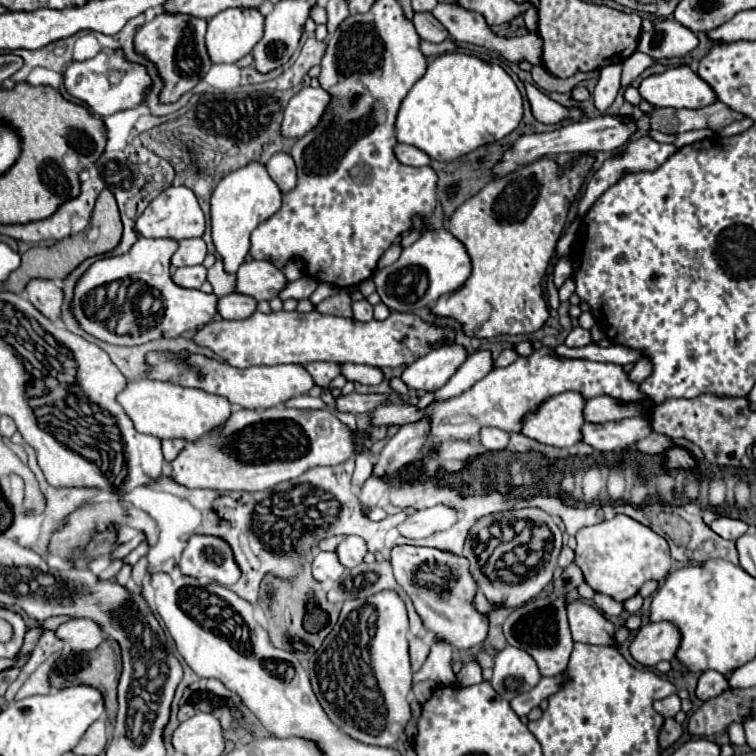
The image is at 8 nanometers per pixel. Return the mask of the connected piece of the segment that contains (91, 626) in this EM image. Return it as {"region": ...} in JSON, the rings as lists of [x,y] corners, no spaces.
{"region":[[[92,619],[68,621],[56,629],[56,635],[64,639],[74,651],[92,651],[106,639],[102,627]]]}

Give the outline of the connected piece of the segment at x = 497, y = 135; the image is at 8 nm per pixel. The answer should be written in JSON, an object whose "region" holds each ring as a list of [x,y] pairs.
{"region":[[[466,53],[438,55],[426,75],[404,97],[398,119],[398,143],[414,145],[436,161],[452,161],[480,145],[500,141],[522,119],[522,95],[510,75],[494,63]]]}

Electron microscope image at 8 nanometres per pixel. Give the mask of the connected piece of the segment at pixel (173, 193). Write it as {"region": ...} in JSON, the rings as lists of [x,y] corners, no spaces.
{"region":[[[168,187],[134,221],[134,231],[140,237],[178,241],[178,239],[188,239],[188,237],[202,237],[204,231],[206,231],[206,221],[204,221],[204,213],[200,211],[200,205],[196,201],[196,195],[192,193],[192,189],[188,189],[188,187]]]}

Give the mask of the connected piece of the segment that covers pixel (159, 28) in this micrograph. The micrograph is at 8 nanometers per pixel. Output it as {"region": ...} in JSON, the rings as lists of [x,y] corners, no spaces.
{"region":[[[158,13],[150,23],[142,25],[134,37],[136,51],[146,55],[160,71],[164,79],[164,91],[160,93],[160,101],[176,101],[182,93],[190,91],[212,67],[212,61],[206,53],[204,45],[206,19],[184,15],[184,13]]]}

